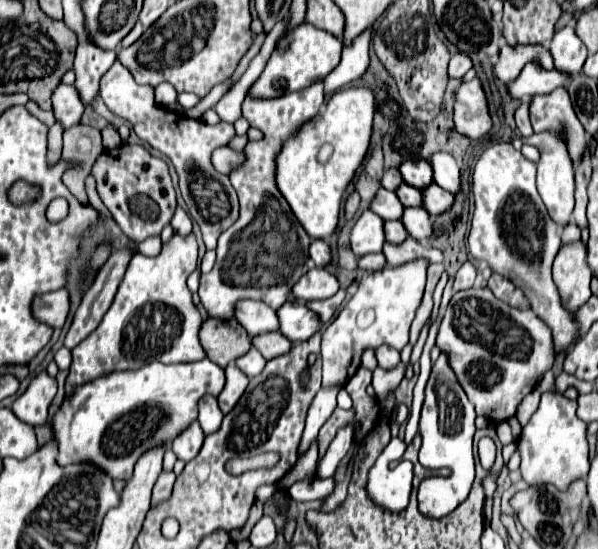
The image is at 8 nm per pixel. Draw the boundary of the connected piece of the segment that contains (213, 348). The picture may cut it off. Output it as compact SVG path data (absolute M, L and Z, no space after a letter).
M209 318L203 322L199 336L207 358L223 368L253 348L251 336L245 332L245 328L241 328L237 320L223 322Z

